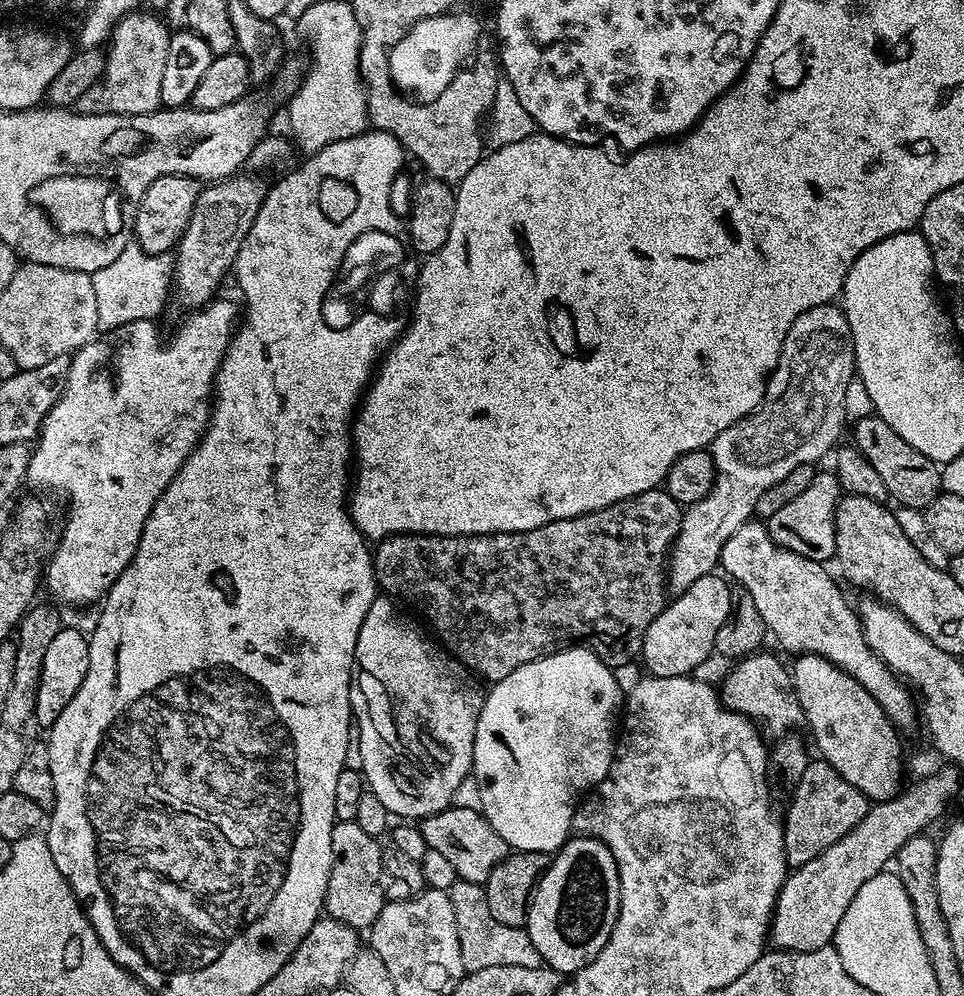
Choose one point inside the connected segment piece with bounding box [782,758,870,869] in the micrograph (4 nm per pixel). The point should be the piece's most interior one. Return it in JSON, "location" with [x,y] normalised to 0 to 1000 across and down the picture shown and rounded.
{"location":[855,810]}

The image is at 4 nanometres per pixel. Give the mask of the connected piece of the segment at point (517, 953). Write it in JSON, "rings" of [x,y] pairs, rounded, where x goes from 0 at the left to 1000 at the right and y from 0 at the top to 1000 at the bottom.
{"rings":[[[474,883],[473,889],[466,892],[465,900],[470,908],[471,925],[475,934],[475,947],[478,951],[479,970],[482,976],[501,974],[504,970],[550,970],[561,971],[562,965],[554,946],[550,946],[547,931],[530,932],[516,926],[508,918],[501,888]]]}

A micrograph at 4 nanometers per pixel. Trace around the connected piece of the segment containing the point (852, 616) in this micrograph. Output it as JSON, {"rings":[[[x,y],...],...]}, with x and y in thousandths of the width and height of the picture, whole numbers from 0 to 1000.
{"rings":[[[777,524],[765,532],[762,536],[749,548],[747,553],[746,569],[765,587],[771,588],[782,600],[782,605],[786,607],[786,613],[790,615],[790,624],[795,624],[800,642],[805,642],[815,654],[821,657],[833,657],[839,655],[845,659],[855,659],[865,669],[869,669],[882,681],[886,681],[898,694],[906,699],[915,709],[915,713],[920,717],[921,722],[929,728],[930,732],[939,733],[946,726],[952,723],[952,707],[944,694],[943,688],[935,683],[928,675],[925,675],[919,665],[898,645],[896,634],[892,628],[892,619],[889,613],[880,607],[880,602],[876,599],[876,594],[863,583],[863,578],[858,574],[856,567],[849,562],[841,562],[832,556],[824,556],[803,544],[799,540],[796,529],[788,524]]]}

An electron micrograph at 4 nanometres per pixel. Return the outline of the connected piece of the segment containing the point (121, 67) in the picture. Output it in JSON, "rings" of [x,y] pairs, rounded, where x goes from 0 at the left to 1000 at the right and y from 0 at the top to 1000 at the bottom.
{"rings":[[[142,10],[120,22],[114,33],[115,40],[116,45],[110,48],[106,81],[114,90],[115,111],[122,116],[150,116],[163,111],[167,107],[168,73],[172,67],[172,54],[176,50],[174,24],[157,11]]]}

